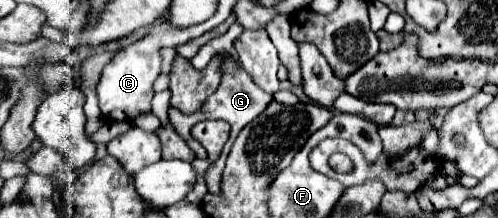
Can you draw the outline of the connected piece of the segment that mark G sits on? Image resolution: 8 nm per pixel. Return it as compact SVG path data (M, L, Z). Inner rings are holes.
M232 58L224 60L222 70L224 70L224 78L222 78L220 88L204 102L204 106L202 106L198 112L194 112L194 114L180 114L176 108L168 108L168 118L170 118L170 122L174 124L176 132L178 132L178 134L186 140L186 144L194 150L196 158L202 158L202 160L208 158L208 156L204 154L204 148L202 148L200 144L196 144L196 140L190 136L190 128L192 128L196 122L200 122L200 120L226 120L226 122L230 124L230 138L228 138L228 142L224 144L224 150L222 150L222 154L220 154L220 160L216 160L214 164L210 164L210 168L208 168L206 174L204 174L206 186L208 186L210 192L216 192L216 190L218 190L218 184L220 184L220 176L222 176L222 170L224 170L226 156L228 156L230 146L232 146L232 142L236 140L238 132L240 132L248 122L252 122L252 120L268 106L268 102L272 100L272 94L266 94L264 90L260 90L260 88L252 82L252 78L250 78L242 68L236 68L236 64L234 64Z

